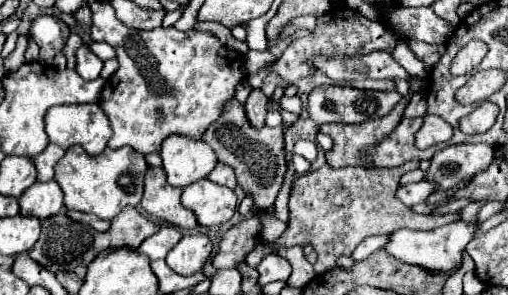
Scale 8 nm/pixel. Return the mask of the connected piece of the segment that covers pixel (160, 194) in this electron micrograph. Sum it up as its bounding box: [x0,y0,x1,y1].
[141,168,199,230]

